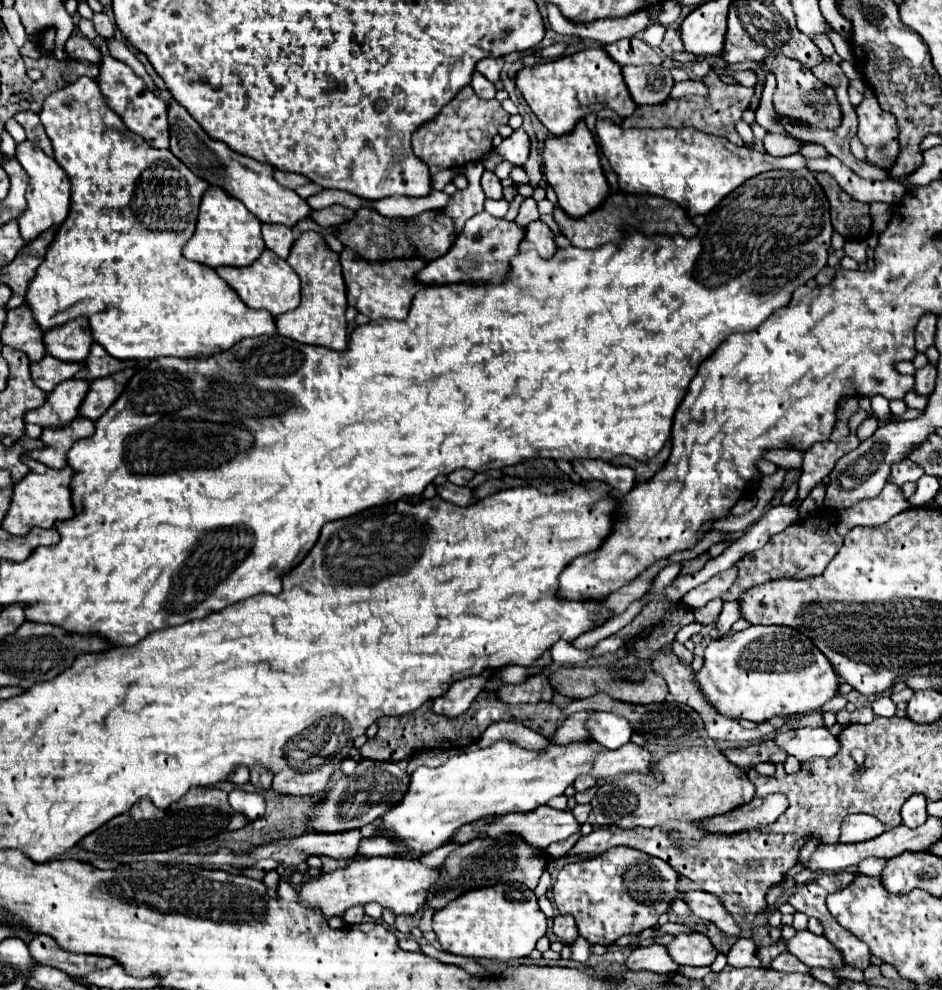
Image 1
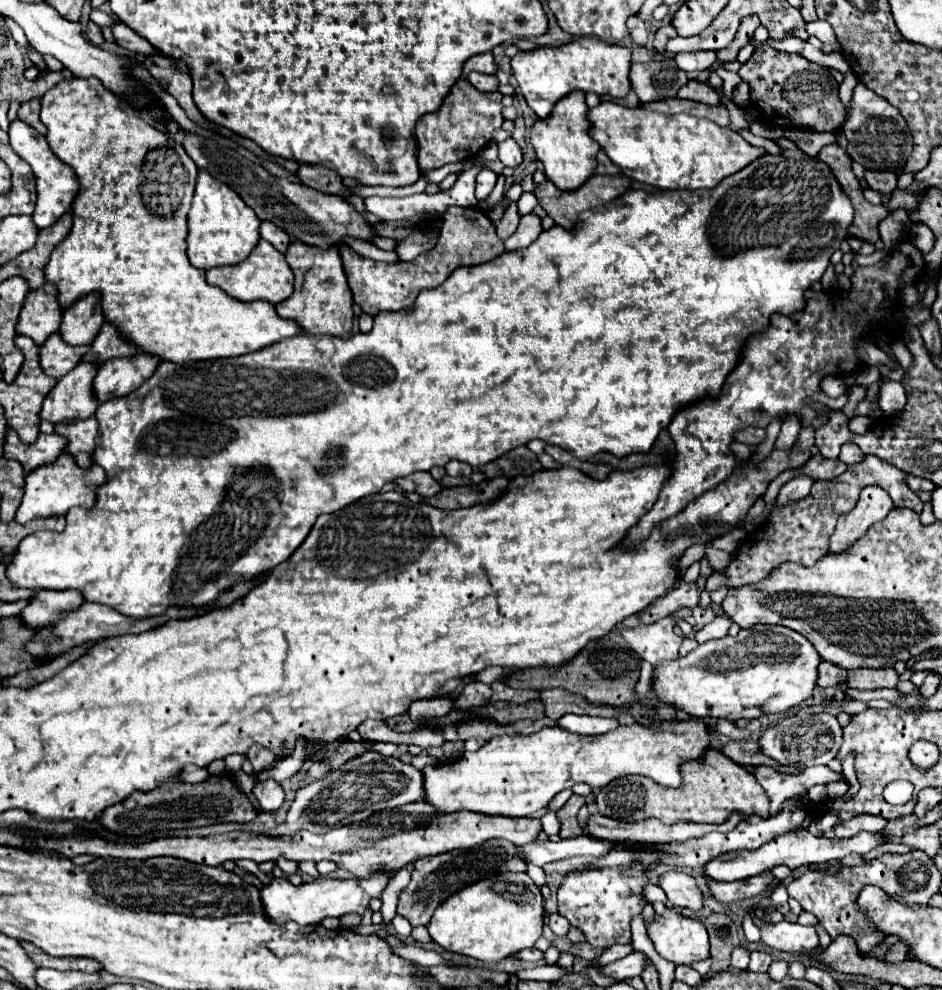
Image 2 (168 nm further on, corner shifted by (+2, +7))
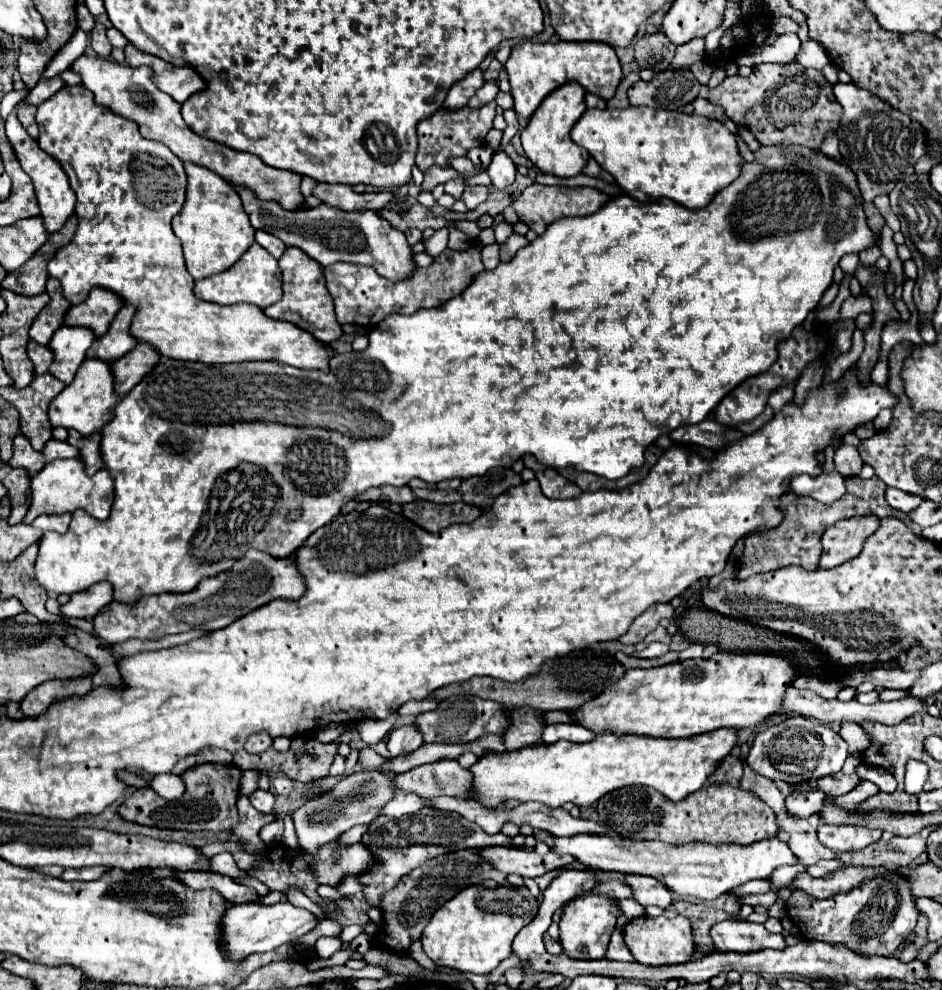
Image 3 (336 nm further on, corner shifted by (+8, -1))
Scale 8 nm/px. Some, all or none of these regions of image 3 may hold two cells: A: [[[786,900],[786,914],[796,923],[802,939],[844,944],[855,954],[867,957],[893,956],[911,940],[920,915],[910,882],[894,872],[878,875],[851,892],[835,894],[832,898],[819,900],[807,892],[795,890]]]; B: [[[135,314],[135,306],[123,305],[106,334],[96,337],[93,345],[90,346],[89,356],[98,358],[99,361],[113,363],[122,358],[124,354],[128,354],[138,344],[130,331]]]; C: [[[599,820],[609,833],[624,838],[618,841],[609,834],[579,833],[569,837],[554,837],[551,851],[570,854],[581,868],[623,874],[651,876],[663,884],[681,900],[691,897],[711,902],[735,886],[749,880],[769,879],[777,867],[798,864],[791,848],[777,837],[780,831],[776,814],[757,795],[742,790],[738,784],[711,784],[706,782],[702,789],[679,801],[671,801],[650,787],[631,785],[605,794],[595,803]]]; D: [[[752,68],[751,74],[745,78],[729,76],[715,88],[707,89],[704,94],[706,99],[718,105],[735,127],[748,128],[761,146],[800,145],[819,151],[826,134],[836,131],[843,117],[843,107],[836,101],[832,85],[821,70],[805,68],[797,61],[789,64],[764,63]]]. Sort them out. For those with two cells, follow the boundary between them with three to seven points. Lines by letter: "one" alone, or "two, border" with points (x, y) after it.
A: one
B: one
C: two, border (776, 836), (753, 841), (746, 845), (705, 842), (671, 845), (659, 840), (624, 839)
D: one

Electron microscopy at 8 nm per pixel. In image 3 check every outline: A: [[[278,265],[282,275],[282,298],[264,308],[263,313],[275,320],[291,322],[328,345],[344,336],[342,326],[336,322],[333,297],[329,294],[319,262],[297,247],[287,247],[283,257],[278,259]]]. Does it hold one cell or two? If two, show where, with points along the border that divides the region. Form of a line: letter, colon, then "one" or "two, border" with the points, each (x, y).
A: one

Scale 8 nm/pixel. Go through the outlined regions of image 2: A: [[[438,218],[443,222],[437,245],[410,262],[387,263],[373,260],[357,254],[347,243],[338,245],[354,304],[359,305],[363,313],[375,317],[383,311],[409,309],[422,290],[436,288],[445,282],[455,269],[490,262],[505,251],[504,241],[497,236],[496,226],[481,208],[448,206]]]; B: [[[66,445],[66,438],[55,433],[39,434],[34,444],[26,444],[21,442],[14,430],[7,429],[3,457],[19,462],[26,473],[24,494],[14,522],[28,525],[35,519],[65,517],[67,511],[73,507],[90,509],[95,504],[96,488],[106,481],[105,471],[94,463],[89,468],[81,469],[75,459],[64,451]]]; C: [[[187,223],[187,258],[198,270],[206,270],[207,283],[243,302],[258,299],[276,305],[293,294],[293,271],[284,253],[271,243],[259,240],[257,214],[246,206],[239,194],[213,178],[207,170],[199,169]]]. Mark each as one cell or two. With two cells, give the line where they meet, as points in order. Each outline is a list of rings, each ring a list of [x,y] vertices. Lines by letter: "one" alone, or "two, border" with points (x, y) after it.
A: one
B: two, border (64, 451), (52, 461), (39, 465), (26, 473)
C: two, border (259, 240), (250, 253), (238, 263), (213, 267), (206, 271)

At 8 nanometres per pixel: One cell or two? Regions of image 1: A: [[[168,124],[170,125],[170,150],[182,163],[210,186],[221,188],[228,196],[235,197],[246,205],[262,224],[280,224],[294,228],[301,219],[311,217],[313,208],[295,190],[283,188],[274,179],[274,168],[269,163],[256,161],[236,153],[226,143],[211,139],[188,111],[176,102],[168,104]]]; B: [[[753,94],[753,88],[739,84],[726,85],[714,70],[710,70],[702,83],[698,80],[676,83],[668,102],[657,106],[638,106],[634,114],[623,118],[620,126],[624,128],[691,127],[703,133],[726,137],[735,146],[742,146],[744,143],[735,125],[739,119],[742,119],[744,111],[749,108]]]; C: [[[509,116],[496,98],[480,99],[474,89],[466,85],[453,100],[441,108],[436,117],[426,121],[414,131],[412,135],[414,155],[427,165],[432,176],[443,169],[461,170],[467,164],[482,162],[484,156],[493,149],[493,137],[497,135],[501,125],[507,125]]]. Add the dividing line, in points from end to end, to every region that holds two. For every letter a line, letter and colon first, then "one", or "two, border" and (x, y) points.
A: one
B: two, border (703, 81), (707, 90), (706, 96), (688, 95), (671, 97)
C: one

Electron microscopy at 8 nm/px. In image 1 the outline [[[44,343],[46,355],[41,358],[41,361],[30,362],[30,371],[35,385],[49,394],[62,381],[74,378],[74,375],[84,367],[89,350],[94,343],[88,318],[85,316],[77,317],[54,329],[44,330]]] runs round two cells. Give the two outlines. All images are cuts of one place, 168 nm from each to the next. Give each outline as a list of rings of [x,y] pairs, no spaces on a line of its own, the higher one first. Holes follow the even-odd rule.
[[[77,317],[54,329],[44,330],[46,354],[61,361],[82,363],[87,360],[93,340],[87,317]]]
[[[50,354],[44,355],[41,361],[30,362],[32,381],[47,394],[58,387],[62,381],[74,378],[83,367],[84,362],[61,361]]]

